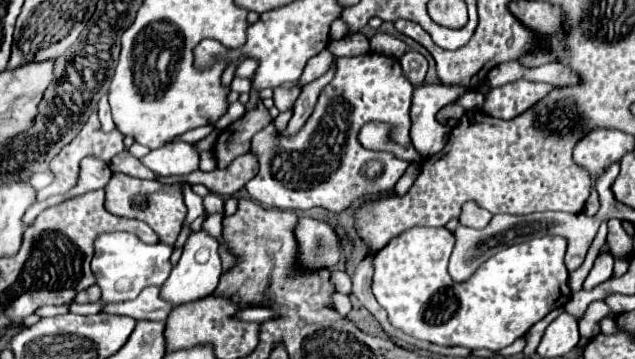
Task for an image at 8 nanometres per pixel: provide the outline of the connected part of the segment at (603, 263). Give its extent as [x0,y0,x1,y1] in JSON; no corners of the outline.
[583,252,615,290]

